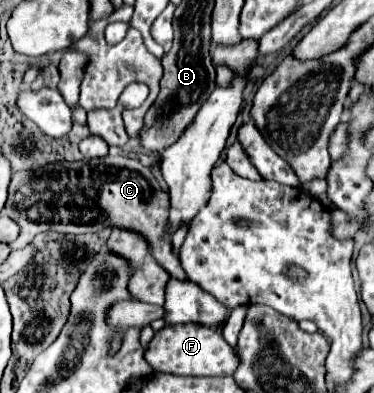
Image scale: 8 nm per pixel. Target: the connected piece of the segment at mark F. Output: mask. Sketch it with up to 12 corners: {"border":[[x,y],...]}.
{"border":[[165,325],[145,359],[171,375],[235,375],[241,359],[207,325]]}

